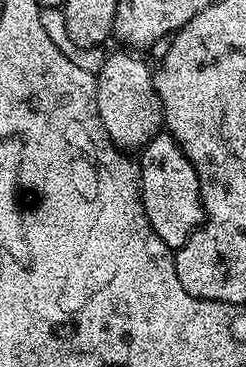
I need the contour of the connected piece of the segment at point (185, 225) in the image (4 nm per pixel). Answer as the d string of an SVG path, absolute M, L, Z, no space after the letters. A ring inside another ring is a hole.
M161 133L153 137L141 149L138 156L139 196L143 199L145 217L153 225L153 233L165 241L165 245L178 249L189 241L189 237L205 222L203 213L203 188L189 161L189 157L177 145L173 136Z

